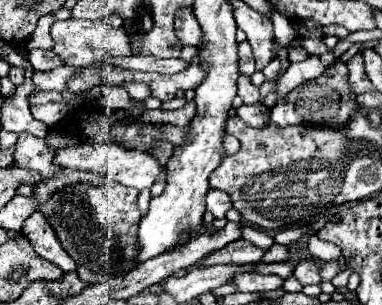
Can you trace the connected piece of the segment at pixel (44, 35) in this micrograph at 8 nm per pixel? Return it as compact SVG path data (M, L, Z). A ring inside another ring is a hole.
M42 16L38 20L38 26L26 41L26 48L50 50L53 47L53 40L50 36L50 29L54 22L54 16Z

